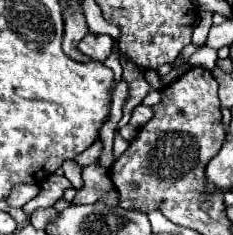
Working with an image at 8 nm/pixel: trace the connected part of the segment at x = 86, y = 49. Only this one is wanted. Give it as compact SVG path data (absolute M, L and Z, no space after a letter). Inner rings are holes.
M87 35L79 43L79 51L95 61L105 61L113 51L113 39L109 35Z

